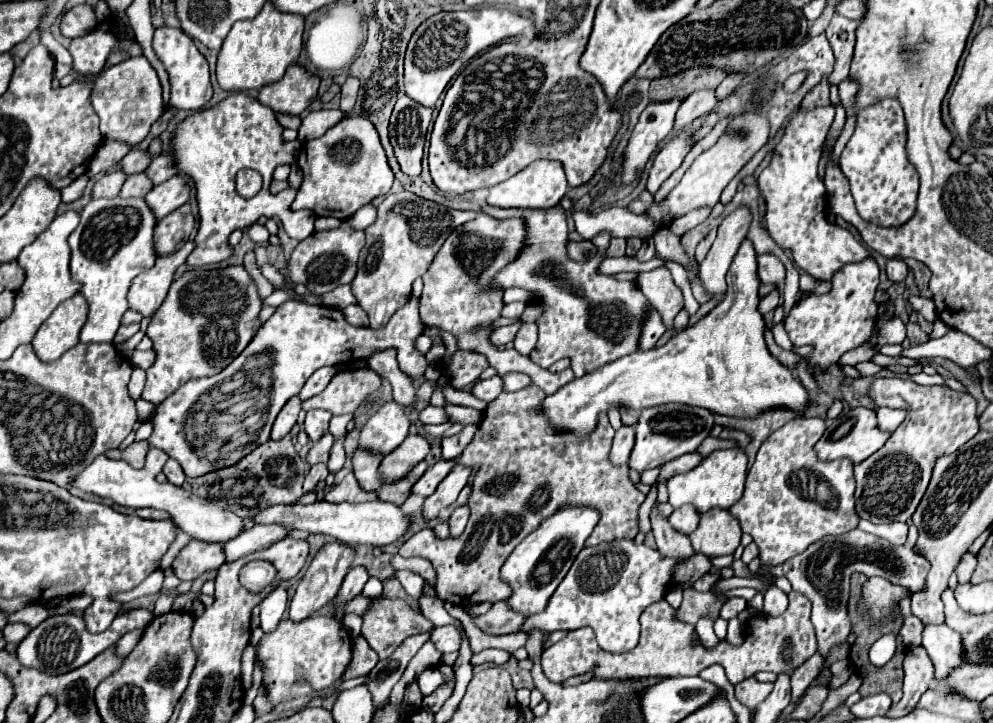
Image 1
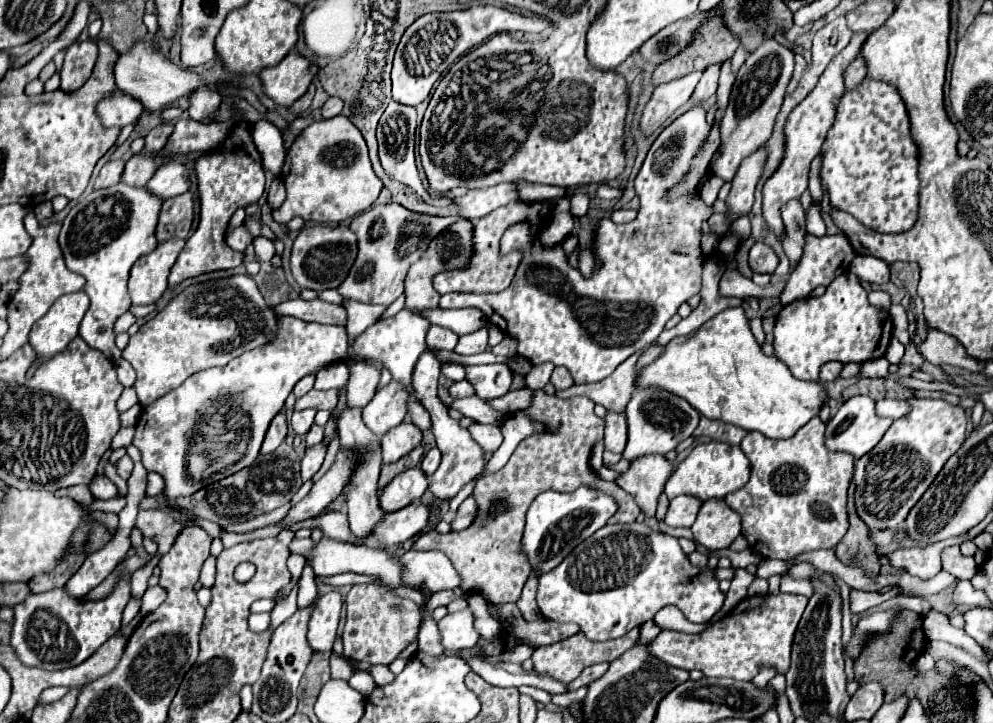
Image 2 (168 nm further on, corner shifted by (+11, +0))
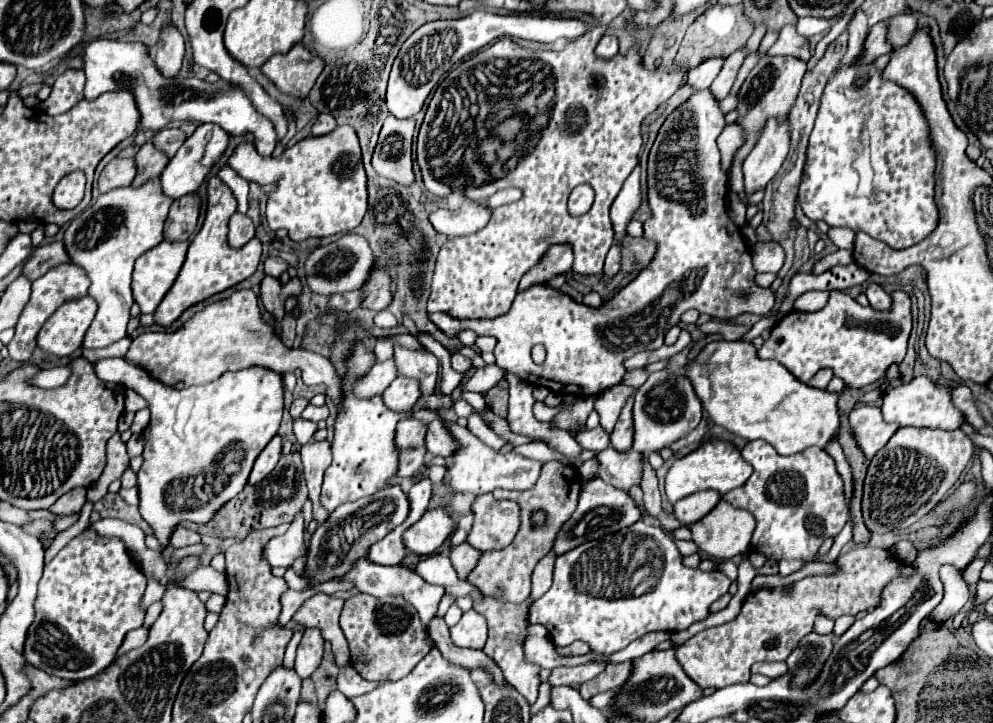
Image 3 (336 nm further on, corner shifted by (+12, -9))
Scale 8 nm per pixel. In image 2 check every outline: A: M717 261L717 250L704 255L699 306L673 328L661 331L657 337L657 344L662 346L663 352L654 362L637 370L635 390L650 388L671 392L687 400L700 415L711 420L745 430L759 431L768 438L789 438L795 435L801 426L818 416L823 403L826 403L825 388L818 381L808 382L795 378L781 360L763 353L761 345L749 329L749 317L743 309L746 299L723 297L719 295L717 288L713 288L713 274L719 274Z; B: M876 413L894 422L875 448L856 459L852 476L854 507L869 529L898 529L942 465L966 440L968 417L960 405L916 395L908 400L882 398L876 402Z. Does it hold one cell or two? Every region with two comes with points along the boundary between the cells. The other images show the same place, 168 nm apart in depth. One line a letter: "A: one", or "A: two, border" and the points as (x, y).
A: two, border (742, 307), (732, 306), (723, 309), (693, 331), (673, 337), (662, 347)
B: two, border (907, 400), (908, 411), (894, 421)

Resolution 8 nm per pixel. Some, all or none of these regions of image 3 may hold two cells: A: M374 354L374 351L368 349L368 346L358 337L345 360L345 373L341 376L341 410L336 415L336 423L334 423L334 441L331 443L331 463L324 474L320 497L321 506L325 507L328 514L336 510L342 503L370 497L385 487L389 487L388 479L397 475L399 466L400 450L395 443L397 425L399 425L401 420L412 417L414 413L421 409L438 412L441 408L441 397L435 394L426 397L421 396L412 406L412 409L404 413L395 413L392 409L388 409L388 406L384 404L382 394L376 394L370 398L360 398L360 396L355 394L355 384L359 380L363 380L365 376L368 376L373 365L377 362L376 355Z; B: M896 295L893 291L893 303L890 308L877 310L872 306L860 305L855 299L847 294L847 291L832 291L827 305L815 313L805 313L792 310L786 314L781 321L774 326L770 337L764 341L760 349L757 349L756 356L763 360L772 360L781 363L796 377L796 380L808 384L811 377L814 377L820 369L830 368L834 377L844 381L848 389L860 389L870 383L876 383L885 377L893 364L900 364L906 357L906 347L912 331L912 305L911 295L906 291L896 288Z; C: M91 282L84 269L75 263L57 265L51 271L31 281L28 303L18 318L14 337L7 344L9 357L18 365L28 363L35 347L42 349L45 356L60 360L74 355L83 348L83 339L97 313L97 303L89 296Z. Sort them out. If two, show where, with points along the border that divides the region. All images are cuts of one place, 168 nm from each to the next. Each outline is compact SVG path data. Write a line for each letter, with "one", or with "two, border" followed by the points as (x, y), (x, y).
A: one
B: one
C: two, border (88, 296), (85, 295), (64, 302), (40, 327), (36, 336), (37, 345)

